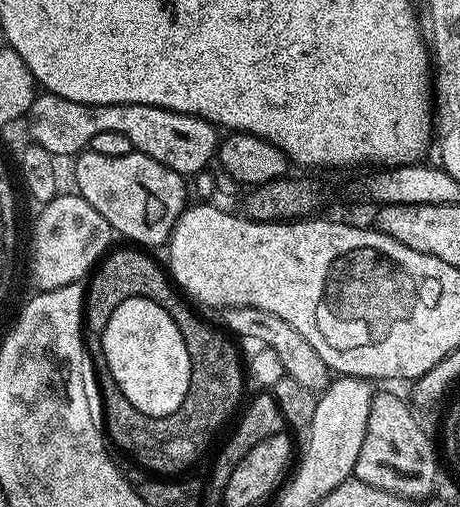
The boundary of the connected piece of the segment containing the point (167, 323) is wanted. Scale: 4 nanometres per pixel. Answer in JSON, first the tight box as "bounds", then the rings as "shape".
{"bounds":[102,297,190,417],"shape":[[[133,297],[124,299],[116,311],[112,311],[112,319],[108,319],[108,327],[102,332],[102,350],[108,371],[112,371],[112,379],[128,400],[132,402],[135,411],[145,417],[167,417],[172,415],[184,403],[190,386],[190,349],[184,343],[180,327],[152,299]]]}

